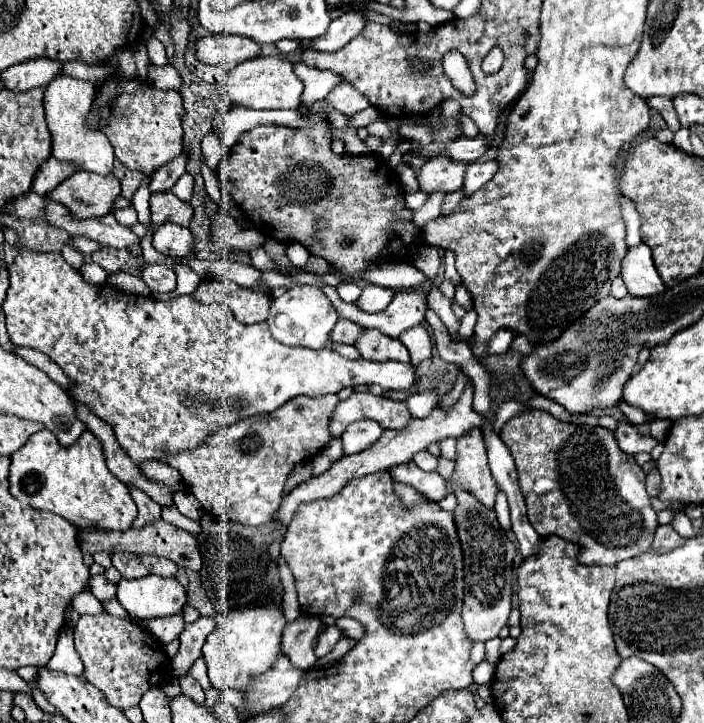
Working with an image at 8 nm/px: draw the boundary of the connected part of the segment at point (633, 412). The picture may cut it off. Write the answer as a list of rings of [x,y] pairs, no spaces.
[[[620,401],[620,411],[628,417],[628,421],[630,423],[650,423],[652,419],[654,419],[654,415],[650,415],[650,413],[644,413],[644,411],[640,411],[638,407],[632,407],[632,405],[628,405],[626,401]]]

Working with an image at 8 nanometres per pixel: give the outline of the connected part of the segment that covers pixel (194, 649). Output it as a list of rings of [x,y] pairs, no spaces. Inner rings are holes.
[[[200,617],[192,625],[186,625],[186,629],[180,635],[180,651],[174,659],[170,659],[170,673],[172,677],[180,679],[188,673],[192,663],[202,657],[202,645],[204,639],[212,633],[212,627],[216,627],[214,617]]]

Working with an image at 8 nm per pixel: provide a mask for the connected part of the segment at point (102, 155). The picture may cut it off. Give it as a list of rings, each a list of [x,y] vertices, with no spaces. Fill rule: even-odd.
[[[58,75],[44,91],[44,109],[46,109],[46,123],[48,123],[48,129],[52,133],[52,155],[56,159],[62,159],[62,161],[76,161],[80,165],[80,169],[86,169],[86,171],[94,171],[94,173],[100,173],[100,175],[108,175],[112,173],[112,163],[114,163],[114,147],[110,145],[108,139],[94,139],[94,133],[92,133],[92,139],[86,139],[88,137],[88,131],[86,131],[86,125],[84,125],[84,119],[88,115],[88,109],[94,101],[94,85],[88,83],[88,81],[80,81],[80,79],[74,79],[74,77],[68,77],[68,75]]]

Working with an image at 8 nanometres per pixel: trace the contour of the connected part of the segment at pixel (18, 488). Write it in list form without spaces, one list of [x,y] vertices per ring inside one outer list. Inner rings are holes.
[[[88,429],[68,447],[60,445],[54,435],[34,433],[26,445],[12,453],[10,493],[22,503],[58,513],[78,527],[128,531],[136,519],[136,505],[126,485],[108,471],[102,445]]]

